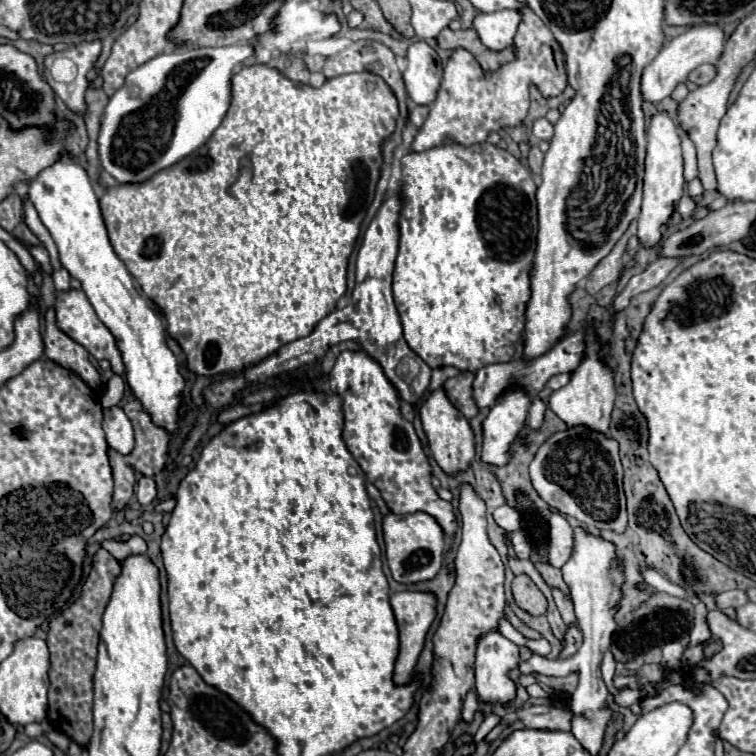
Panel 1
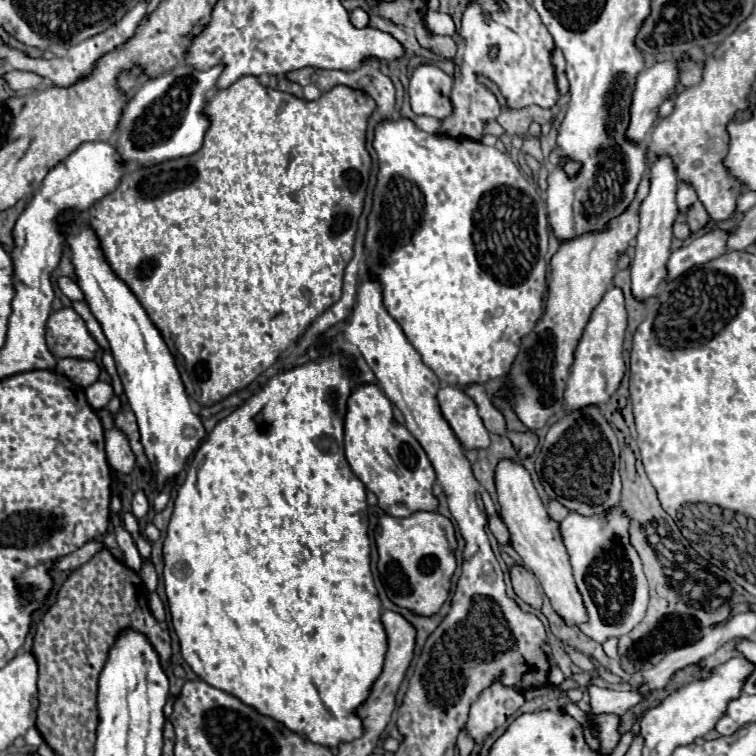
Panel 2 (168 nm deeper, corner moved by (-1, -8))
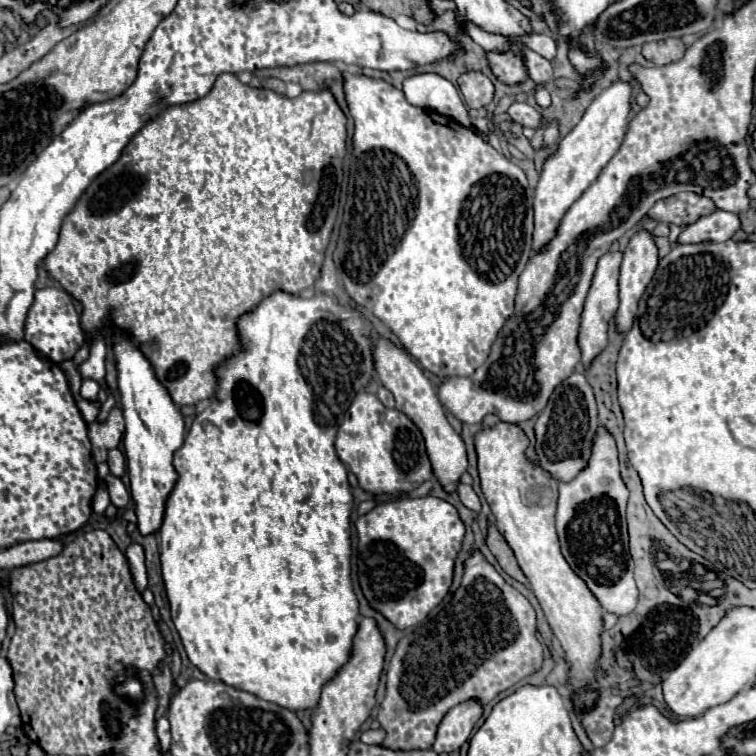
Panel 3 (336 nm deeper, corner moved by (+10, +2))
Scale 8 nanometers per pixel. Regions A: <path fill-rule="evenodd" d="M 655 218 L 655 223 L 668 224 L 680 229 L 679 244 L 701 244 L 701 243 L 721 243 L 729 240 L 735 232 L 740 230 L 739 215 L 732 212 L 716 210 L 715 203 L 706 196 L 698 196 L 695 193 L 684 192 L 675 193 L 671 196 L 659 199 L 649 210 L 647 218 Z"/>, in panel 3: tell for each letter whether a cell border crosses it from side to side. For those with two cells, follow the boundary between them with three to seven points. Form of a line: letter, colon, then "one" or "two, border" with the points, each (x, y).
A: two, border (716, 211), (701, 215), (691, 223), (679, 228)

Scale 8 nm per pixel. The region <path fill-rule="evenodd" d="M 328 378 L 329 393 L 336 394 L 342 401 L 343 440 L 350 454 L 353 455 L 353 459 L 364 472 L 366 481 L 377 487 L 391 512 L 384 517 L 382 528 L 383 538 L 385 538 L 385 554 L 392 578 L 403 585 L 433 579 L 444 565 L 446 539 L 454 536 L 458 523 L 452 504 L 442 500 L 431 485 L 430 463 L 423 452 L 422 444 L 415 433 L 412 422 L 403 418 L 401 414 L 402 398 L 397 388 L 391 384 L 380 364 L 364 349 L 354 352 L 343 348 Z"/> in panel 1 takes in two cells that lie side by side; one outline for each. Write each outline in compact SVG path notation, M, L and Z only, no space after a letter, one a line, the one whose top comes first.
M343 348L336 358L333 370L328 374L329 393L336 394L342 401L342 412L344 417L343 440L349 449L353 459L359 464L364 472L366 481L373 483L382 499L389 506L392 514L404 515L415 512L426 512L433 516L439 526L443 529L446 539L454 536L457 530L457 518L452 504L442 500L437 491L431 485L432 470L428 458L424 454L419 437L410 420L403 418L401 414L402 398L397 388L391 384L380 364L364 349L348 350Z
M426 512L392 514L384 517L385 554L392 578L400 584L415 584L431 580L444 565L446 537L437 520Z

